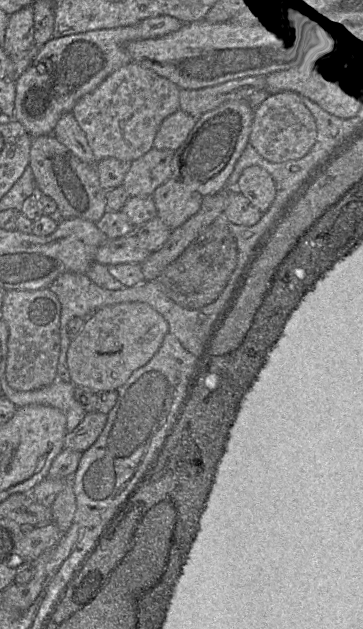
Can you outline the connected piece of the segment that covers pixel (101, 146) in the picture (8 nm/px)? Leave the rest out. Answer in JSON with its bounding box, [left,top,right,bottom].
[72,62,180,162]

